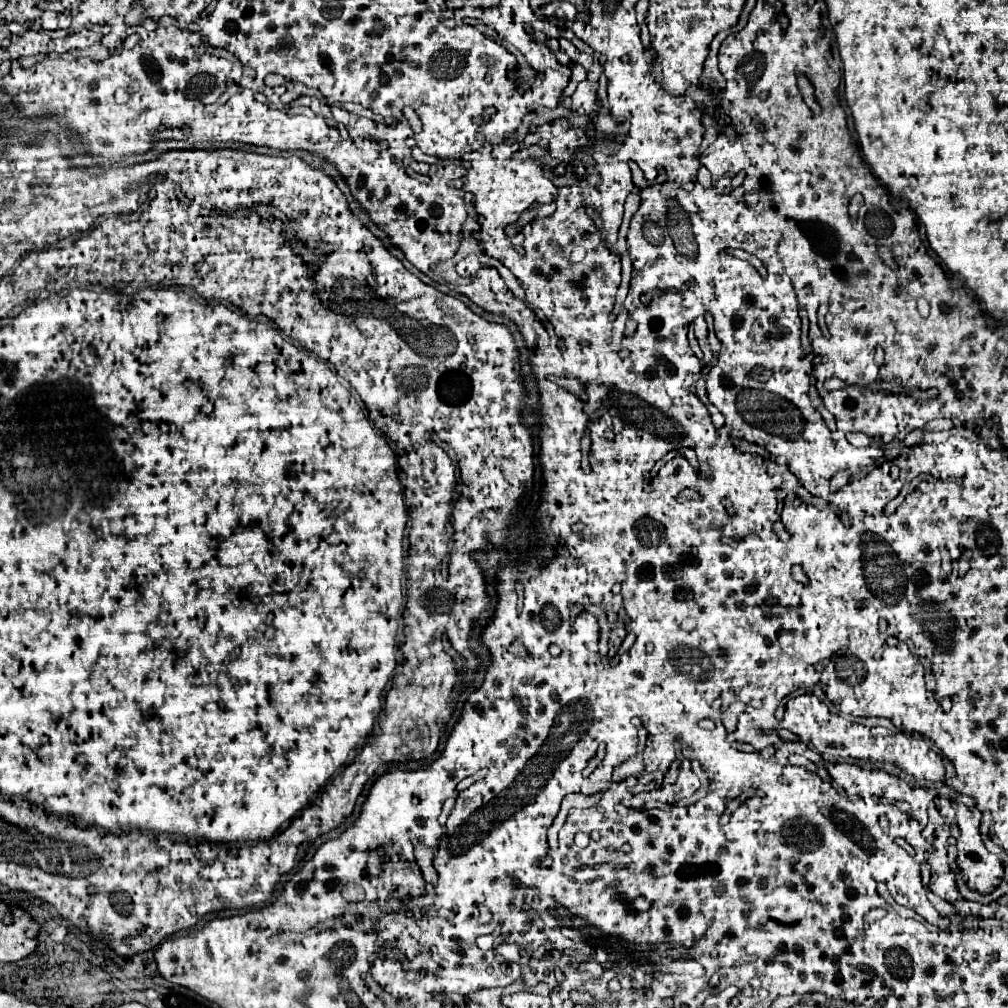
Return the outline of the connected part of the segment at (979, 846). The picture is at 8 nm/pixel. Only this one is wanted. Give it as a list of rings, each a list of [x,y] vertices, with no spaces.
[[[979,824],[969,833],[962,831],[957,839],[957,866],[971,889],[989,894],[1005,879],[1005,869],[998,856],[990,853],[982,842]]]

